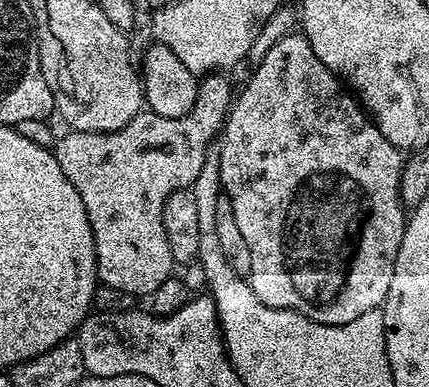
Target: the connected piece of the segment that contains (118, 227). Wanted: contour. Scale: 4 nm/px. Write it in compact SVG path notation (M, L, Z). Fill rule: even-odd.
M205 75L199 81L200 89L194 106L189 112L182 114L182 118L162 118L150 110L141 110L137 116L130 118L130 122L126 122L126 126L122 126L122 130L114 130L113 132L77 132L68 130L65 131L66 134L61 140L59 137L55 141L54 155L58 166L62 166L62 174L66 174L66 178L70 178L70 186L74 186L78 190L78 198L82 198L82 206L86 206L86 218L90 218L90 230L94 234L94 250L96 251L96 274L99 283L103 287L118 290L128 298L132 298L132 296L148 298L151 297L154 290L158 290L158 286L162 286L162 282L166 282L173 275L174 261L170 254L170 242L166 238L166 226L162 226L162 214L170 194L193 187L191 184L199 178L200 171L203 170L204 163L208 160L208 147L211 144L213 147L214 141L221 135L224 122L228 118L228 109L232 107L234 99L234 88L232 92L232 84L224 76L227 75Z

